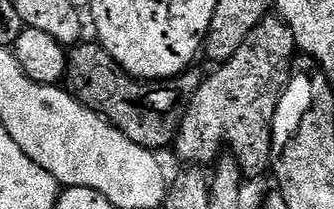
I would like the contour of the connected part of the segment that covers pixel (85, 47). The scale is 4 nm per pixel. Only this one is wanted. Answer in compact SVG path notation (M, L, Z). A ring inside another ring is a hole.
M80 42L67 53L65 87L87 108L100 113L137 146L160 150L172 143L185 110L199 89L201 76L195 70L172 76L170 80L141 80L129 75L98 42Z

